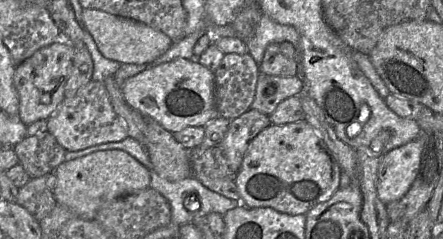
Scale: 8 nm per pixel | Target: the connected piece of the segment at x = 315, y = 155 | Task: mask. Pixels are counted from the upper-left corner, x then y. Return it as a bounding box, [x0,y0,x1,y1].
[235,120,341,215]

